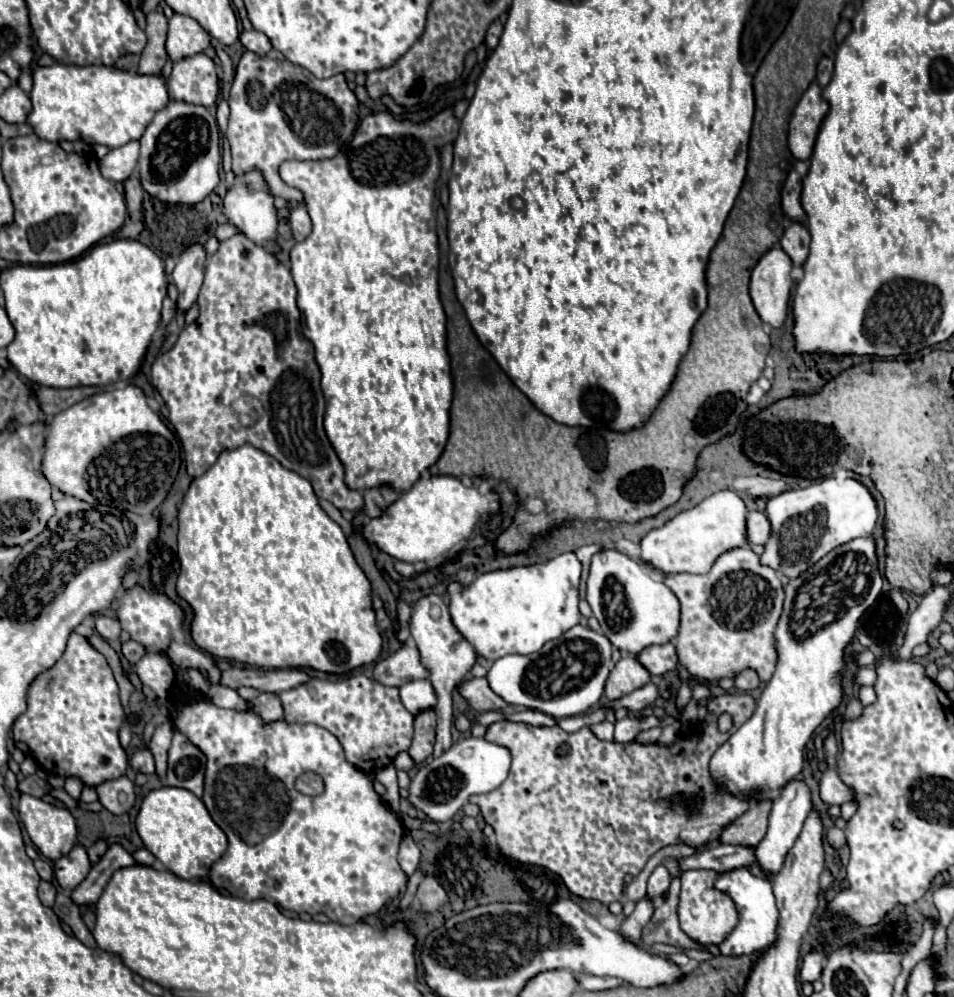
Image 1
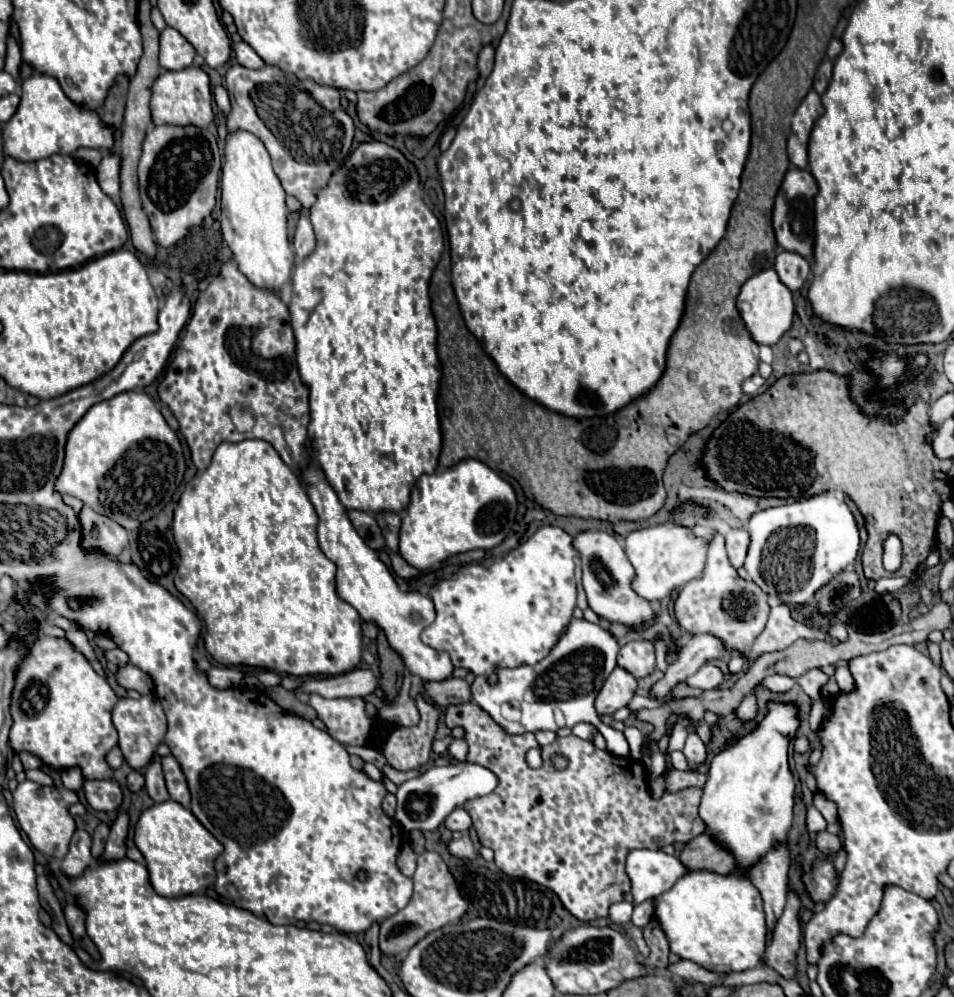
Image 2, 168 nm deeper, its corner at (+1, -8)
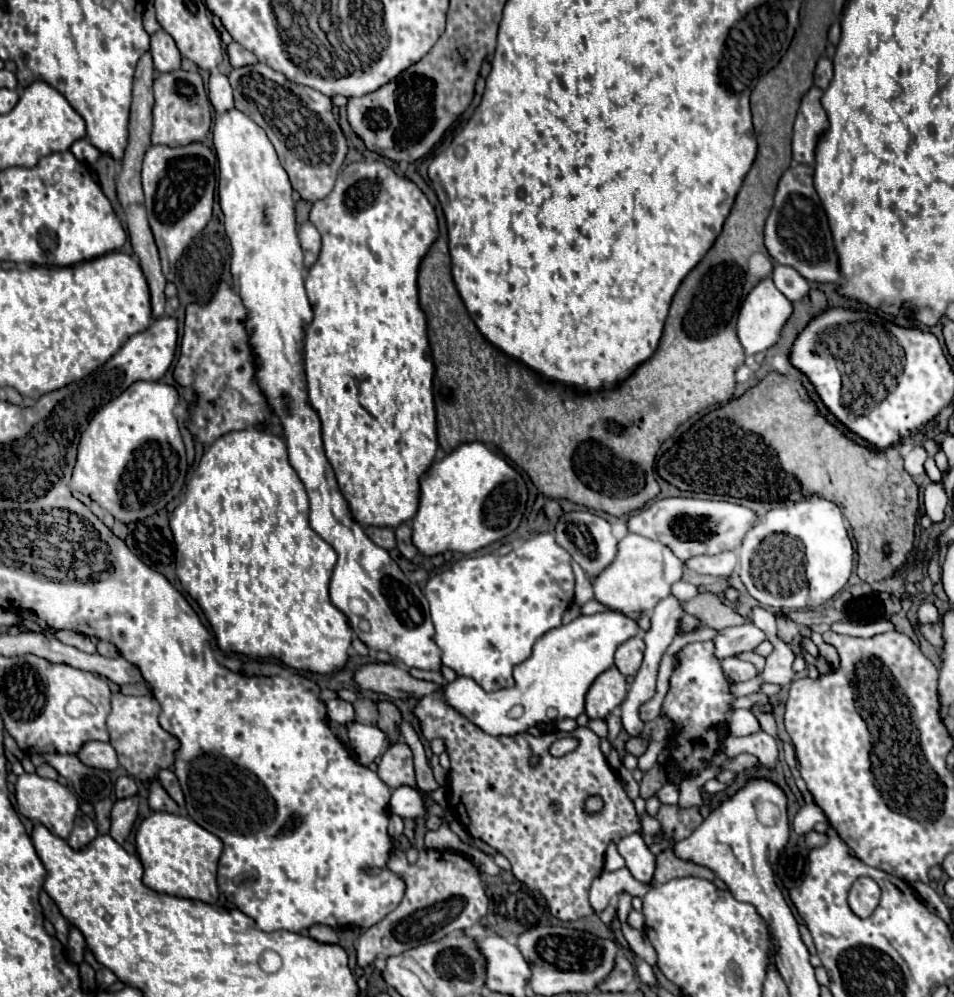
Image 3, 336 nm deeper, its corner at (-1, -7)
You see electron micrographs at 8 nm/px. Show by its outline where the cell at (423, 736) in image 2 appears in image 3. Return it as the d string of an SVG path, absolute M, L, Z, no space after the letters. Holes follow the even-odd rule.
M395 743L385 751L383 759L377 765L377 775L391 789L403 785L419 789L413 773L413 753L405 743Z

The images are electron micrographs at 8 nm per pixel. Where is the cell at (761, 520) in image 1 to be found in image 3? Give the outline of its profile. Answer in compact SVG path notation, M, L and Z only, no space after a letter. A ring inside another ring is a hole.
M727 551L721 555L713 555L713 557L693 557L685 561L685 569L689 571L697 571L701 575L711 575L711 577L719 577L725 579L729 577L737 567L737 555L735 551Z

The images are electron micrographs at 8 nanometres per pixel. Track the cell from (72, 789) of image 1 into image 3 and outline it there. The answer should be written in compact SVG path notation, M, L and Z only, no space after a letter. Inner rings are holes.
M103 741L85 743L79 749L77 757L89 767L97 767L97 769L105 769L105 771L113 771L119 765L117 753L113 751L113 747L109 743L103 743Z

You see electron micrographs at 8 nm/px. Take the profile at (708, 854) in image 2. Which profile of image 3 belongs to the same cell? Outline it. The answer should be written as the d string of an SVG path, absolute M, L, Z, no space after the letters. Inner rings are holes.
M671 849L661 851L655 859L657 859L657 867L653 873L653 885L667 883L667 881L677 879L677 877L701 877L701 879L709 879L709 881L715 879L713 871L699 867L695 863L687 863L687 861L677 859Z

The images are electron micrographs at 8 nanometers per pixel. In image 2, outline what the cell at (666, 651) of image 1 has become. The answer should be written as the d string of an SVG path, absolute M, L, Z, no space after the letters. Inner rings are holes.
M635 640L619 650L617 664L635 678L645 678L655 670L655 646L647 640Z

